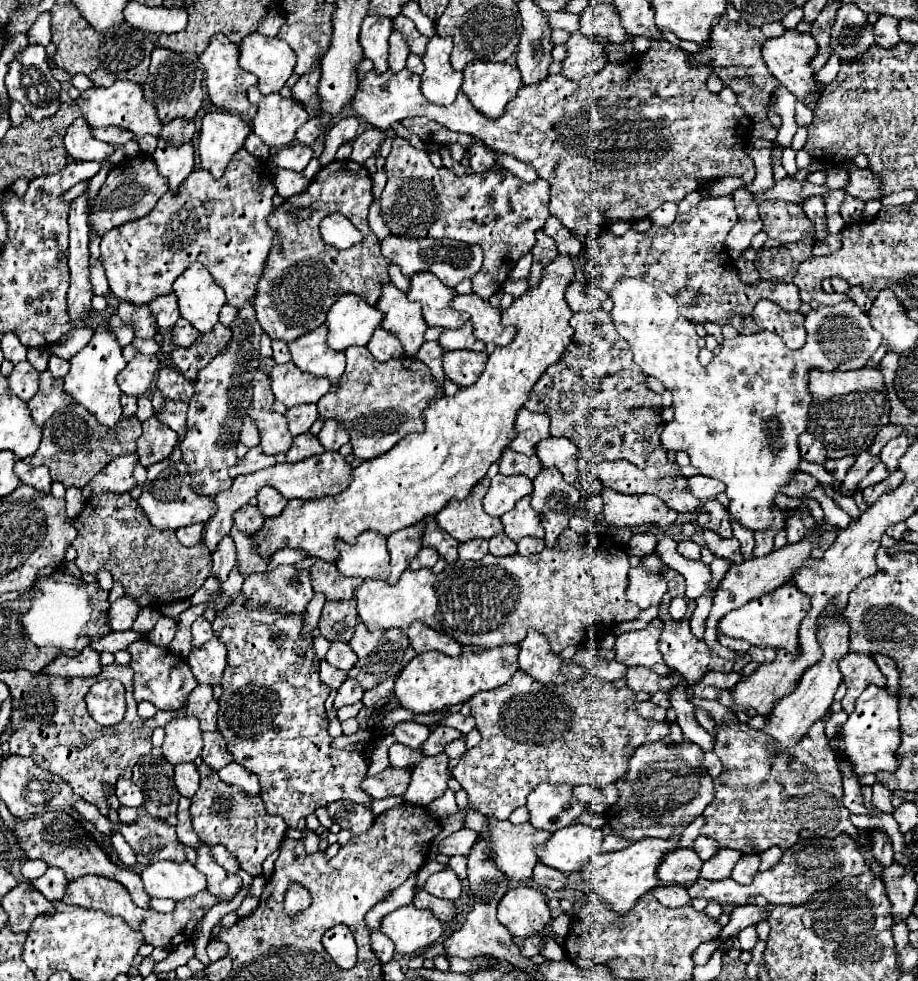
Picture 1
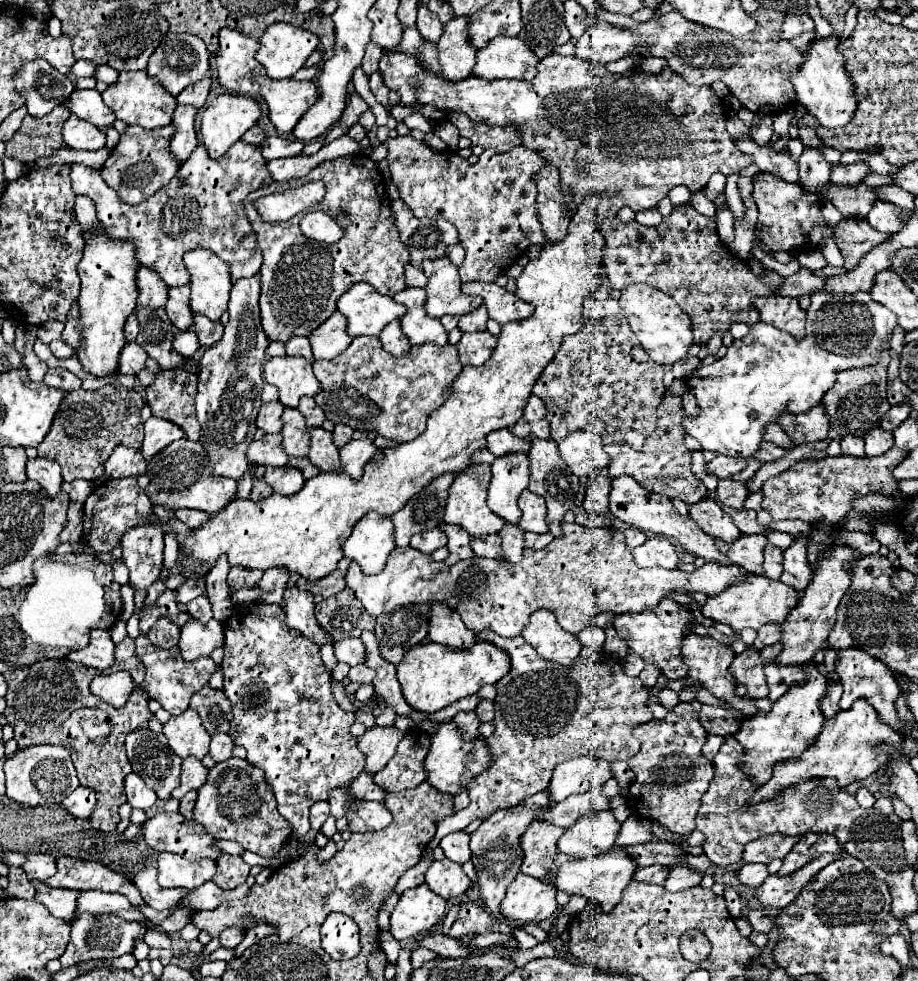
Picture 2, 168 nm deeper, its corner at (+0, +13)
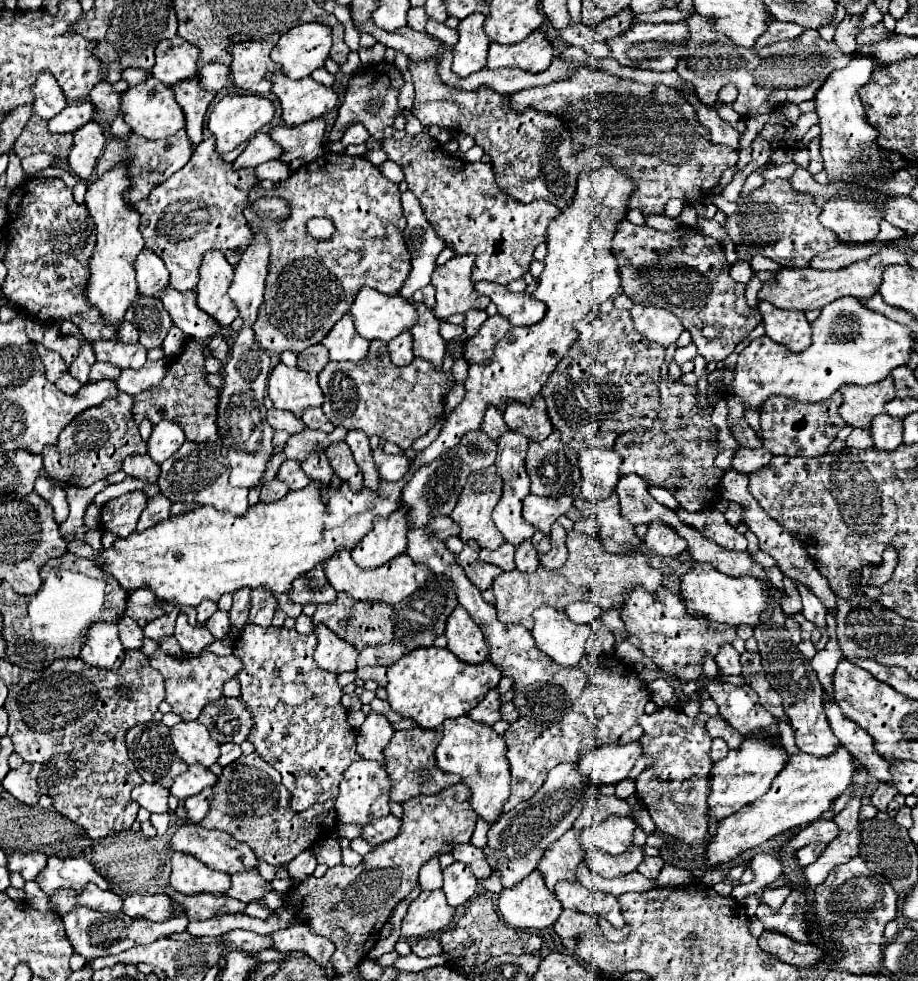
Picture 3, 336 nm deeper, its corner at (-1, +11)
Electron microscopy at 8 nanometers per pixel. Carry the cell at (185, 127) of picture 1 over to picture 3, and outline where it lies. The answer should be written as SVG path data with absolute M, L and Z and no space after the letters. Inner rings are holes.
M206 64L198 72L198 84L200 84L200 88L206 90L206 92L218 92L220 88L226 86L228 70L230 68L222 66L222 64Z

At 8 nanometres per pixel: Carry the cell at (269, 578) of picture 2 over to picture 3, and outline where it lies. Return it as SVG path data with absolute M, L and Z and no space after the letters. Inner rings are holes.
M254 588L252 590L252 606L250 606L250 616L248 622L258 622L260 626L270 626L272 616L276 612L276 596L268 588Z

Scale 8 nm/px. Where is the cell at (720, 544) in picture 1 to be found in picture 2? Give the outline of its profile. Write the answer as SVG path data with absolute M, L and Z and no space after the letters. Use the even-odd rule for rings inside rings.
M761 534L753 536L741 536L735 544L725 544L721 540L715 542L717 548L729 556L733 564L739 564L741 568L749 570L755 576L765 576L763 570L763 548L767 544L767 538Z

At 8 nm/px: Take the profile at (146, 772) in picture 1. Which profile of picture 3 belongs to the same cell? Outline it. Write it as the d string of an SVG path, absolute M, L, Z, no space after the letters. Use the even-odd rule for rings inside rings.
M150 722L150 724L140 724L140 726L130 728L126 734L126 746L128 746L130 760L136 766L138 774L142 776L144 782L158 782L164 788L170 788L174 778L188 770L188 764L184 760L180 760L180 756L176 754L174 746L172 746L170 728L164 726L162 722Z

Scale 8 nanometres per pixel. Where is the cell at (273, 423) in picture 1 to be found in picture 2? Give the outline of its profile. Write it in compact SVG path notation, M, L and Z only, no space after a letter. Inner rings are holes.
M285 408L283 412L283 446L285 452L293 458L307 458L305 450L309 450L309 426L301 412Z

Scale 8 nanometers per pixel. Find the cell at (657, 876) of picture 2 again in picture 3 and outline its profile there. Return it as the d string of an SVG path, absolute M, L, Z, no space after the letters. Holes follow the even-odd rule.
M646 856L646 860L638 866L638 872L642 876L654 880L654 878L658 878L658 872L662 870L662 866L664 866L664 860L662 858L650 858L650 856Z

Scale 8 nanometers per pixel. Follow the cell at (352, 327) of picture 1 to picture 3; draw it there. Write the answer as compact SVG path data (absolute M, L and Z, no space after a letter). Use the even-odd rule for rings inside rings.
M360 288L350 314L360 336L390 342L418 320L416 308L402 296L386 296L372 288Z

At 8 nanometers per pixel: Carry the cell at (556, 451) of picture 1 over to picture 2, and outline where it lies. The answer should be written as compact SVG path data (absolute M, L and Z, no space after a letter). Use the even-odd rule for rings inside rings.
M583 430L571 432L563 442L559 442L559 452L579 478L591 478L609 466L609 456L603 450L601 438Z

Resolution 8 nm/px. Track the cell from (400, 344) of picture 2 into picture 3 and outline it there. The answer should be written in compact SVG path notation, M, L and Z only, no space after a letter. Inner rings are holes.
M402 332L400 336L396 336L394 340L388 342L388 352L390 358L396 366L406 366L412 362L414 352L412 352L412 334L410 332Z

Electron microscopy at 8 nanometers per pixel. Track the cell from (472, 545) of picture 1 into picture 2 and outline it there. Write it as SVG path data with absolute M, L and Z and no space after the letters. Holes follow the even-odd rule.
M491 534L485 538L473 538L471 548L473 548L475 556L479 556L479 558L495 558L495 560L507 562L507 558L501 550L501 538L497 534Z

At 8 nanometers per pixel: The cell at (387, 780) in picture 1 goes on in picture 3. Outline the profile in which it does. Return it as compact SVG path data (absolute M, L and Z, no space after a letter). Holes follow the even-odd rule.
M398 730L394 732L388 748L386 748L386 772L390 778L390 800L402 804L404 800L418 796L418 794L436 794L444 790L446 786L452 786L460 782L454 774L446 774L436 768L434 764L434 750L440 742L440 736L436 730Z

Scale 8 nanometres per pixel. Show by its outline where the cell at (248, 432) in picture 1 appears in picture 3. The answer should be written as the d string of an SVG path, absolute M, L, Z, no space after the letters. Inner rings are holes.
M270 408L266 412L266 420L274 430L286 430L288 434L296 434L296 432L302 432L306 428L300 418L296 418L292 412L286 412L286 410Z

